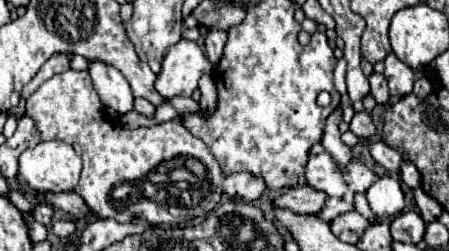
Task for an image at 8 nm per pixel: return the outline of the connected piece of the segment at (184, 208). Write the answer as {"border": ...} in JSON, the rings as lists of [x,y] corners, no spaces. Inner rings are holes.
{"border":[[[69,69],[47,79],[27,99],[25,113],[33,117],[43,141],[65,141],[81,155],[83,171],[75,191],[99,219],[113,217],[125,223],[141,217],[153,227],[159,223],[185,223],[195,217],[205,217],[221,201],[225,175],[209,147],[181,125],[183,117],[153,127],[125,129],[101,109],[87,71]],[[189,161],[195,161],[191,173],[199,179],[171,179],[171,171],[189,165]]]}

